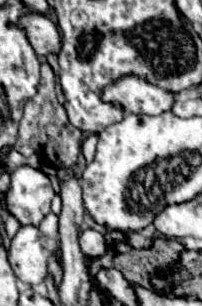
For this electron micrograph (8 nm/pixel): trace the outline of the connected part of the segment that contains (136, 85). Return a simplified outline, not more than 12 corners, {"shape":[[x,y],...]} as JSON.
{"shape":[[135,73],[101,91],[105,103],[135,115],[169,111],[177,93]]}

